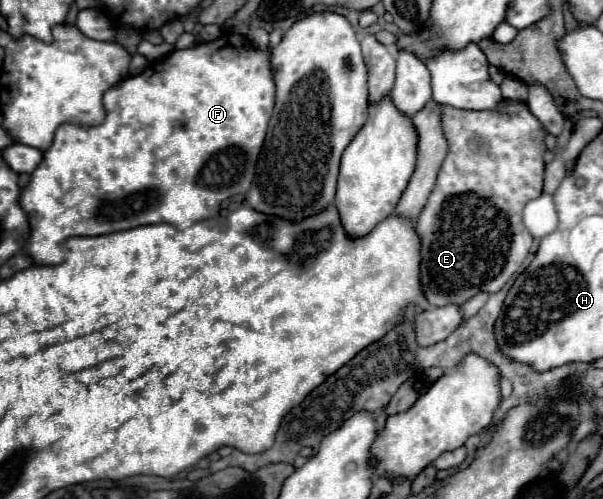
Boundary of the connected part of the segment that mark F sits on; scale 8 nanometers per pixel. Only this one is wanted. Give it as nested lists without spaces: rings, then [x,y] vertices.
[[[225,29],[221,33],[221,37],[217,37],[213,41],[197,43],[195,47],[189,47],[189,49],[175,49],[169,57],[153,63],[150,69],[146,69],[141,75],[123,79],[117,87],[111,87],[103,97],[107,97],[107,119],[95,127],[81,127],[81,125],[63,123],[55,133],[53,145],[45,151],[43,161],[33,171],[29,185],[21,191],[19,203],[25,209],[27,217],[31,219],[31,235],[27,241],[27,253],[39,265],[61,263],[65,259],[65,245],[63,243],[69,237],[107,235],[107,233],[125,231],[125,229],[133,229],[139,225],[151,225],[151,223],[169,223],[175,229],[183,231],[183,229],[187,229],[199,221],[211,219],[211,215],[219,213],[221,203],[227,201],[227,197],[231,199],[233,195],[245,195],[251,187],[253,177],[255,177],[255,163],[259,159],[259,153],[261,153],[261,147],[263,147],[263,141],[267,135],[267,125],[269,125],[273,105],[275,105],[271,51],[269,49],[257,49],[249,43],[247,37]]]

